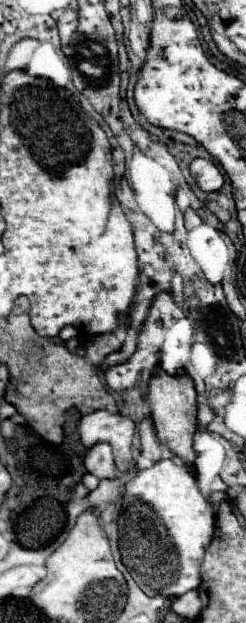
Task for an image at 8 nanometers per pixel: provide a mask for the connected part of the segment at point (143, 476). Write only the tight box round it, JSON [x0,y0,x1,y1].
[119,459,215,597]

